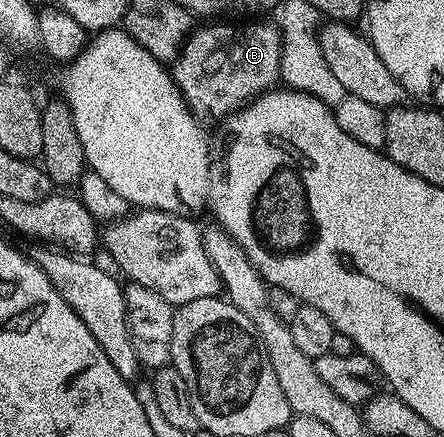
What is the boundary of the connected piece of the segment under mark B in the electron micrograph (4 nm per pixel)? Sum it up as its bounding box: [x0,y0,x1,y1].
[172,23,282,118]

